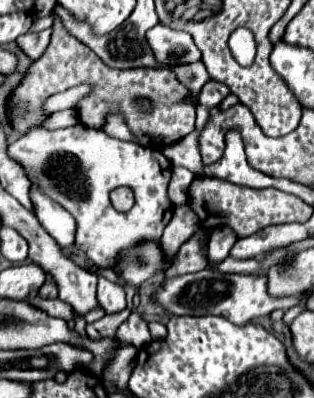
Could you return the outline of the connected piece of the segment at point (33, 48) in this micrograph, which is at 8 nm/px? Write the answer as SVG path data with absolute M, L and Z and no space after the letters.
M44 29L40 33L24 33L24 37L16 39L16 45L24 51L26 57L38 59L50 41L50 33L52 33L50 29Z

